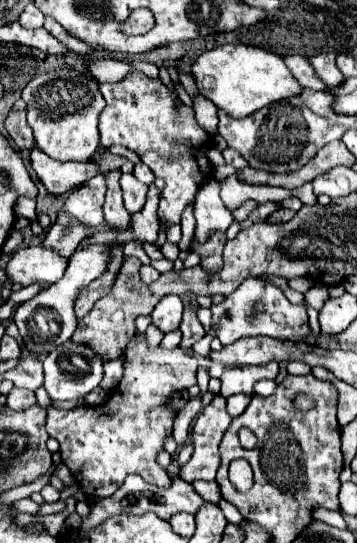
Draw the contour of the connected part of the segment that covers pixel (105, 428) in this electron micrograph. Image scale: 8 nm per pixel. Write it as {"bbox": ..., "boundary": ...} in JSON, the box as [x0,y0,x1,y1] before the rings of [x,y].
{"bbox":[46,337,196,497],"boundary":[[[146,337],[140,341],[130,341],[126,349],[126,361],[124,361],[124,377],[118,383],[118,387],[112,391],[106,403],[90,407],[82,405],[70,411],[62,411],[56,407],[48,407],[48,419],[46,419],[46,431],[50,437],[54,437],[60,443],[62,463],[70,469],[78,485],[84,489],[88,497],[112,497],[116,489],[124,483],[126,475],[140,475],[144,481],[168,489],[170,477],[168,473],[156,463],[156,453],[164,447],[164,439],[172,433],[172,423],[176,413],[168,409],[168,397],[180,389],[188,389],[196,385],[196,359],[186,355],[180,347],[174,351],[164,351],[162,347],[150,351],[146,345]]]}

